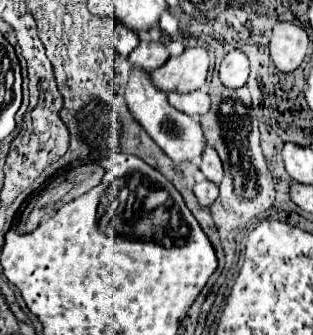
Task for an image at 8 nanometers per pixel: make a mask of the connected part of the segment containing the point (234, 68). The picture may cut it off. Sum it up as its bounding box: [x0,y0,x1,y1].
[219,50,249,88]

